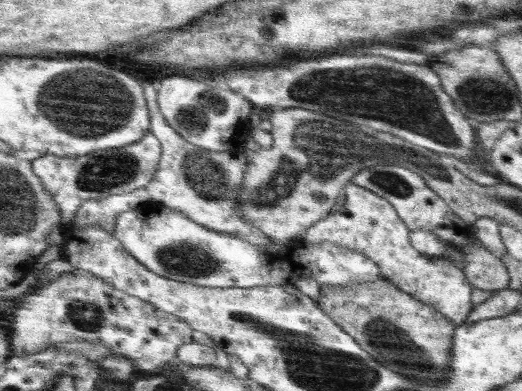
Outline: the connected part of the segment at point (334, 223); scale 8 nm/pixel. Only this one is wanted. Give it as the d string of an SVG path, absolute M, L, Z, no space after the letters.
M348 183L342 193L346 195L345 203L304 232L305 245L329 242L356 253L364 253L377 263L384 280L433 307L456 326L462 324L473 310L471 291L474 288L463 271L443 257L424 256L416 251L409 239L411 232L398 217L396 209L376 193L352 183Z

